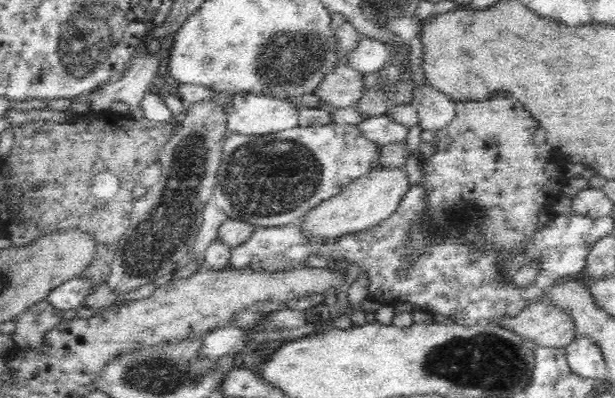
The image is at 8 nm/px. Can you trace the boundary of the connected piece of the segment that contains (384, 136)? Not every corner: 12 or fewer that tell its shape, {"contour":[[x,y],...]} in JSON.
{"contour":[[390,115],[358,125],[380,146],[404,142],[408,125]]}

